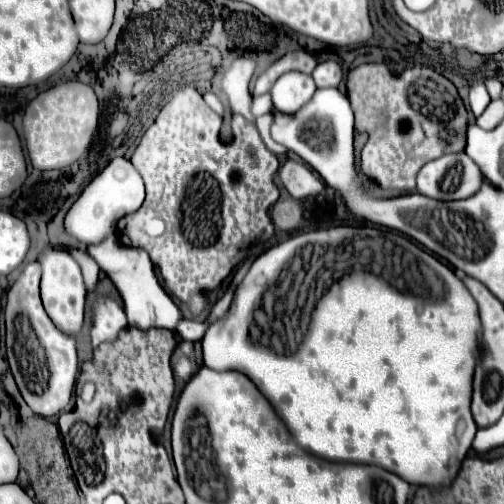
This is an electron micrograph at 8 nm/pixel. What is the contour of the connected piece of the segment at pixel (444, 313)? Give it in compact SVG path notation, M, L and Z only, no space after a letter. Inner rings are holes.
M337 226L337 228L329 228L329 230L315 230L315 232L299 234L299 236L293 236L289 240L269 248L251 264L247 276L235 290L235 296L233 296L233 302L231 302L231 308L227 310L227 314L207 326L207 332L201 338L201 344L203 344L203 364L207 368L239 370L239 372L245 372L249 378L253 378L253 382L259 386L259 390L271 400L273 408L283 418L289 432L295 436L297 444L307 448L311 454L327 458L327 460L335 460L335 462L351 462L353 460L355 464L375 464L375 466L381 466L381 468L405 478L405 482L409 482L409 484L439 490L443 486L451 486L455 472L459 470L463 458L467 456L471 442L475 438L475 432L477 432L477 426L475 426L471 410L469 410L469 402L471 402L471 394L473 394L473 370L477 364L479 344L481 344L481 320L477 314L477 302L469 294L469 290L465 290L465 284L455 276L455 272L451 268L441 264L433 254L425 252L421 246L411 242L407 236L403 236L399 232L395 234L393 230L387 230L387 228ZM307 244L325 246L341 256L341 260L337 264L331 264L331 268L335 266L335 270L331 270L329 286L321 288L321 296L317 300L311 300L311 304L295 304L291 314L287 314L287 308L283 308L283 316L273 318L275 324L271 324L269 328L259 328L259 324L255 328L255 312L261 308L265 292L279 280L281 270L297 254L297 250L301 250Z

